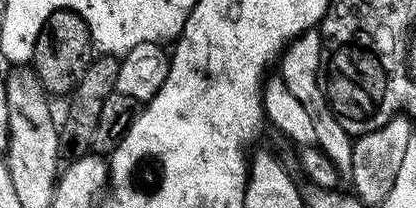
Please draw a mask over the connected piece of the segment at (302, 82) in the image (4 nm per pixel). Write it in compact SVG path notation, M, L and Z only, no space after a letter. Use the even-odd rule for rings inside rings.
M317 30L308 31L298 36L287 46L280 56L280 74L284 85L288 85L288 93L308 109L312 121L316 125L317 146L322 153L329 157L331 163L339 172L346 173L350 170L352 161L352 149L354 144L352 137L338 122L330 112L330 106L326 104L326 98L322 96L322 85L318 70L320 69L320 53L322 52L322 37Z

